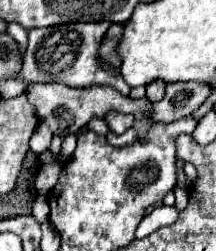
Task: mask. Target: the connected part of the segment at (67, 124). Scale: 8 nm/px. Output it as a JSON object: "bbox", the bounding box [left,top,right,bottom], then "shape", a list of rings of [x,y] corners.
{"bbox":[30,82,150,138],"shape":[[[50,82],[50,84],[34,84],[34,98],[30,98],[32,104],[36,106],[36,114],[40,120],[60,138],[66,138],[68,134],[76,134],[80,128],[88,124],[92,116],[104,116],[108,110],[124,112],[124,114],[136,114],[136,112],[146,112],[150,102],[146,98],[142,100],[132,100],[128,96],[122,96],[118,90],[110,86],[90,86],[90,88],[70,88],[60,82]]]}

